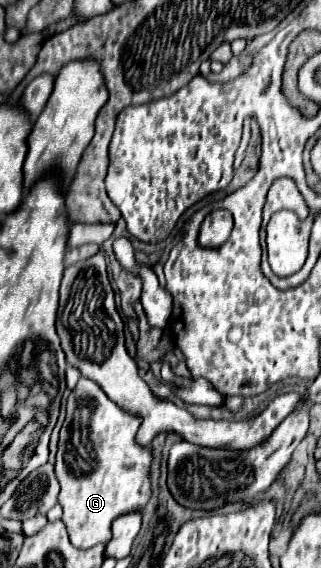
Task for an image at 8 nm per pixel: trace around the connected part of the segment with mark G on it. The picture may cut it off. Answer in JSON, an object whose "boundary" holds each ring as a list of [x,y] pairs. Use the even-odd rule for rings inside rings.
{"boundary":[[[94,386],[92,392],[86,398],[76,398],[72,392],[68,396],[68,414],[64,420],[64,426],[60,430],[60,442],[58,442],[58,454],[56,454],[56,476],[60,482],[60,506],[64,510],[62,522],[68,530],[68,538],[72,546],[76,548],[90,548],[98,542],[106,544],[110,540],[110,524],[114,518],[142,510],[146,502],[150,500],[150,448],[142,448],[136,444],[134,436],[140,428],[140,416],[128,414],[112,402],[100,386]]]}

